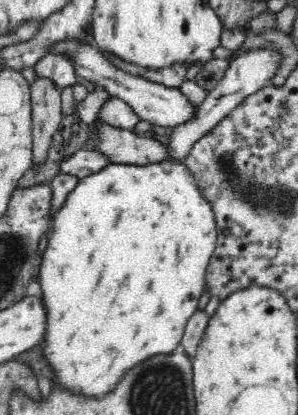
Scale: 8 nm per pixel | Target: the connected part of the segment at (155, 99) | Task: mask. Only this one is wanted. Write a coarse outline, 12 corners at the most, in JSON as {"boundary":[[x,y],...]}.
{"boundary":[[56,42],[79,81],[125,101],[143,127],[176,127],[196,105],[112,64],[95,44]]}

